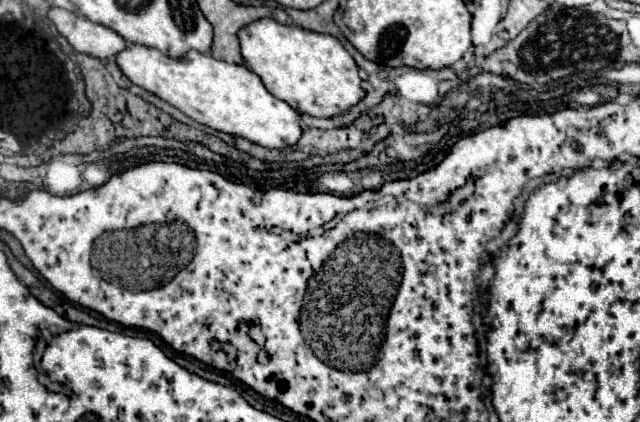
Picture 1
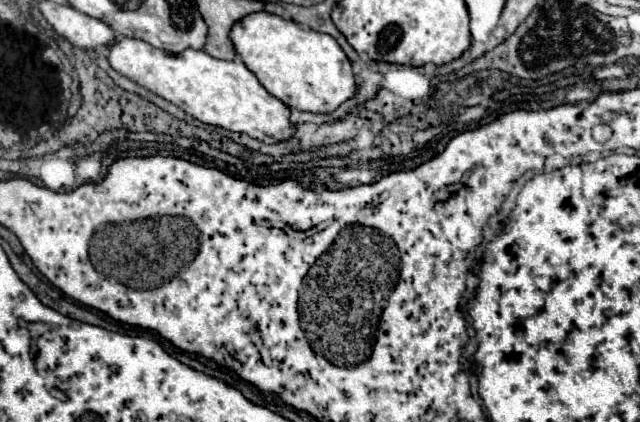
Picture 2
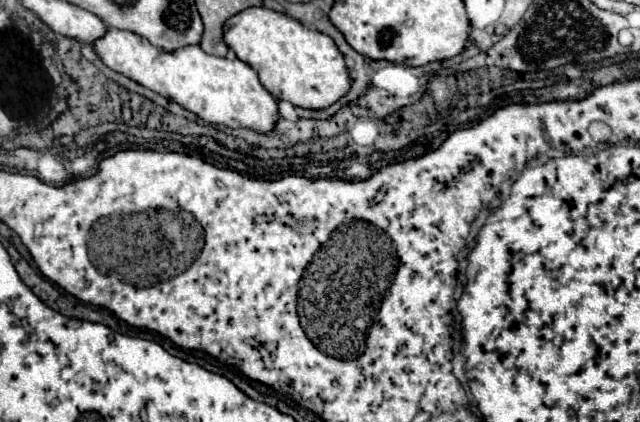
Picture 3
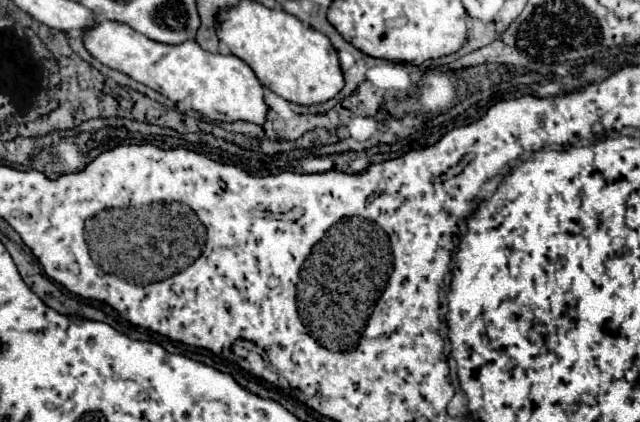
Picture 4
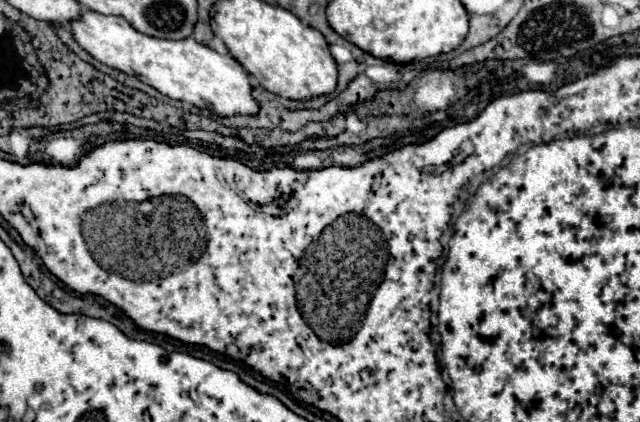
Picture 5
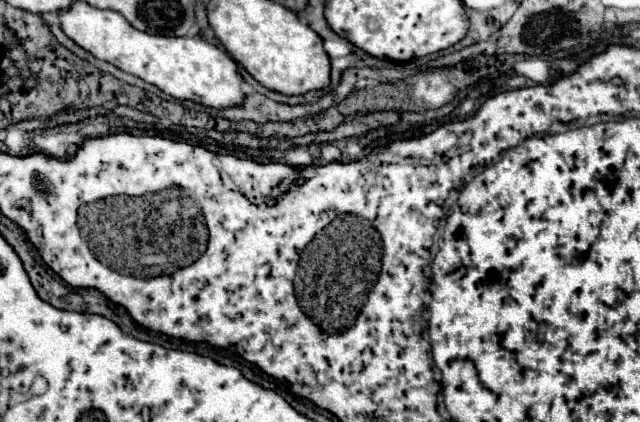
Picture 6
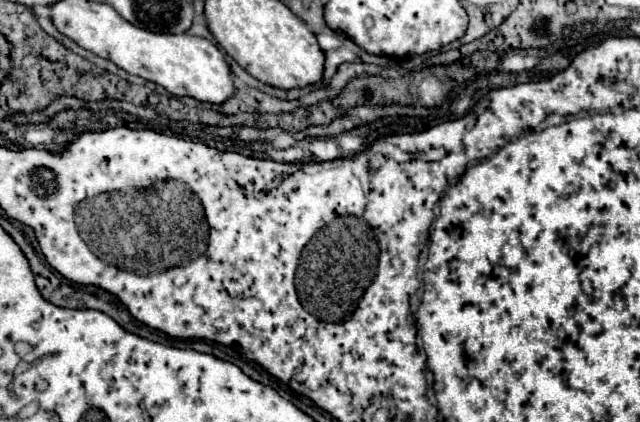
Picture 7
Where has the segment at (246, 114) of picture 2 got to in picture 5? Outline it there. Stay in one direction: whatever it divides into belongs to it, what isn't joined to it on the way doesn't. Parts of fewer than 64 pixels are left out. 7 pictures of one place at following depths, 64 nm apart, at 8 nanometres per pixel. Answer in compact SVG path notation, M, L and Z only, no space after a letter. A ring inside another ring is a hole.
M84 12L84 16L70 26L76 42L98 62L138 78L172 100L188 100L218 116L256 116L260 112L260 104L252 96L252 76L230 54L222 56L216 50L198 44L194 38L152 38L134 30L120 16L100 16L98 12Z

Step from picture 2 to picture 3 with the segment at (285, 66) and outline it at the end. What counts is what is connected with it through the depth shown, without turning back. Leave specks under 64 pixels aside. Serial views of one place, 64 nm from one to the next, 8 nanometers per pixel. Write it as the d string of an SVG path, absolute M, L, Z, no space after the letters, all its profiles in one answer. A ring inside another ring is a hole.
M248 8L230 22L234 26L224 32L224 42L242 62L256 70L260 84L274 98L288 100L300 108L320 110L332 106L350 90L352 80L344 56L330 36L268 8Z

